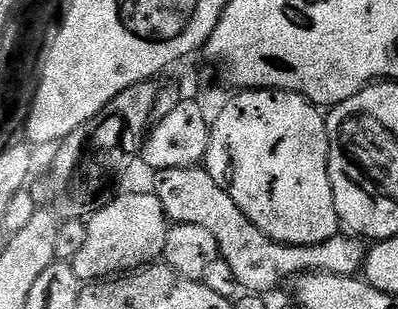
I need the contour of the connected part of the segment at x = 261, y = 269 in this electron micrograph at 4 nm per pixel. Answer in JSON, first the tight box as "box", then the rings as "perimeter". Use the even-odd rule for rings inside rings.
{"box":[154,166,366,292],"perimeter":[[[200,166],[158,170],[155,171],[154,178],[156,178],[154,193],[156,199],[162,204],[162,208],[167,212],[169,223],[189,222],[190,224],[202,224],[202,228],[210,228],[214,240],[218,240],[222,262],[228,265],[229,272],[244,285],[243,289],[245,291],[265,292],[264,290],[272,290],[275,286],[282,285],[284,281],[287,283],[289,280],[309,272],[317,274],[351,274],[353,276],[361,273],[366,257],[366,246],[359,237],[337,236],[326,240],[322,244],[314,244],[313,246],[287,246],[284,242],[275,242],[270,236],[263,234],[240,211],[238,204],[234,204],[234,200],[230,200],[230,196],[226,191],[218,184],[214,184],[214,176],[210,176],[207,170]]]}

